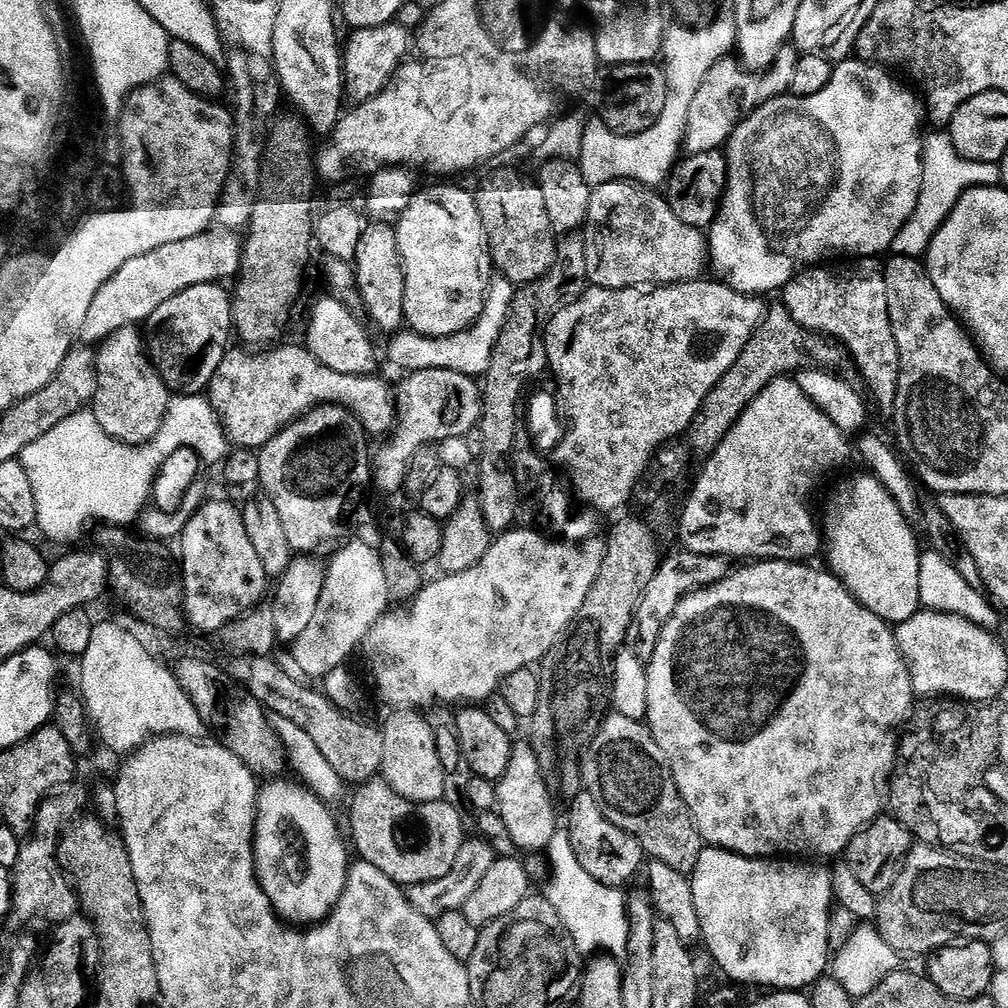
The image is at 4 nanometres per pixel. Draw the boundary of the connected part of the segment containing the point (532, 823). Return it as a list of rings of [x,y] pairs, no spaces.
[[[528,738],[515,741],[512,744],[512,756],[506,772],[495,785],[496,805],[500,810],[500,820],[508,831],[508,836],[520,848],[528,852],[543,853],[549,842],[557,834],[556,808],[552,805],[552,796],[548,793],[549,781],[540,768],[539,758],[536,756],[532,743]]]

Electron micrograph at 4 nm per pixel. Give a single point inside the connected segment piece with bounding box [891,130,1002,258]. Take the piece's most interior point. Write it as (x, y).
(947, 175)

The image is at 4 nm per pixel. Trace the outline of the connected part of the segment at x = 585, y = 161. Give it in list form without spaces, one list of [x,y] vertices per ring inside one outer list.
[[[602,120],[591,121],[586,127],[578,159],[584,181],[591,188],[614,180],[627,180],[642,186],[661,185],[668,172],[665,166],[673,167],[677,163],[676,156],[681,151],[676,140],[662,138],[664,136],[660,136],[660,132],[653,132],[651,128],[634,136],[622,136],[610,131]]]

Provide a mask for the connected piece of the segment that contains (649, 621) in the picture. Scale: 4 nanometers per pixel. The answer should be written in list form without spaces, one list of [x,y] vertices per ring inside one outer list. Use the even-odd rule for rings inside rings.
[[[687,550],[679,551],[673,556],[665,555],[661,559],[660,569],[656,571],[654,578],[650,578],[650,586],[646,586],[646,594],[642,594],[635,612],[635,619],[628,626],[626,648],[643,662],[651,660],[658,646],[658,638],[666,622],[680,605],[680,601],[689,596],[691,592],[717,584],[730,572],[730,567],[728,568],[730,560],[727,556],[707,556],[706,554],[694,554]]]

